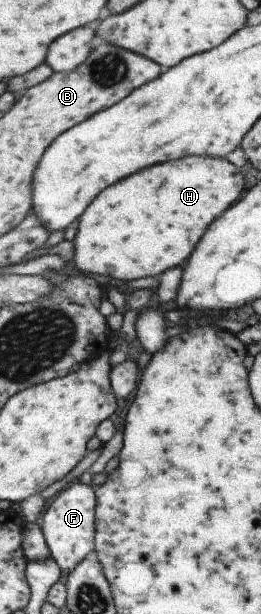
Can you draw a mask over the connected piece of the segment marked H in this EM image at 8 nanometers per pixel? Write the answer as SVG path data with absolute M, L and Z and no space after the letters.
M187 156L157 164L107 188L87 208L73 240L73 263L80 273L132 281L159 278L165 270L183 264L206 231L245 190L245 176L229 160Z

